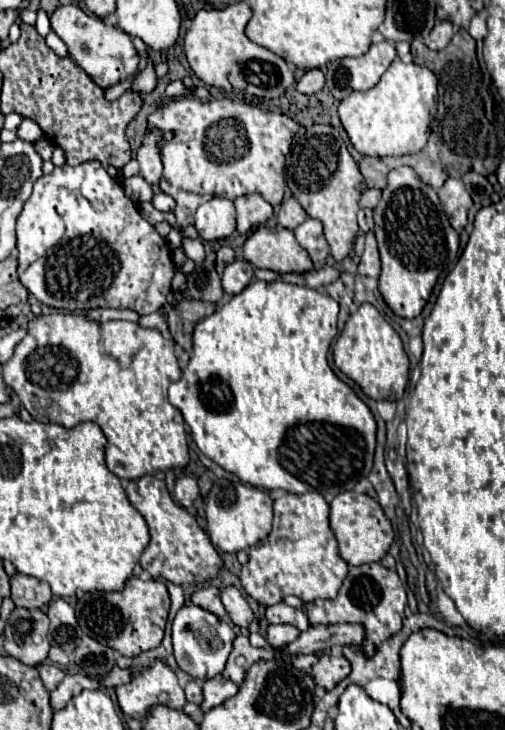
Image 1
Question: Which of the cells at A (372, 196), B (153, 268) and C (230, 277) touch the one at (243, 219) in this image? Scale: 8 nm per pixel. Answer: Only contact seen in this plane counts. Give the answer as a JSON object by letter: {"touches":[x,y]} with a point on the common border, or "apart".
{"A":"apart","B":"apart","C":"apart"}

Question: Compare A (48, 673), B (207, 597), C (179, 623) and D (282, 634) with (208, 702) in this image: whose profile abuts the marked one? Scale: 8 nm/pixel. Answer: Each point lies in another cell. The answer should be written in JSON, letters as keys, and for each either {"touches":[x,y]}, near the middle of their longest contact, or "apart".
{"A":"apart","B":"apart","C":{"touches":[211,677]},"D":"apart"}

